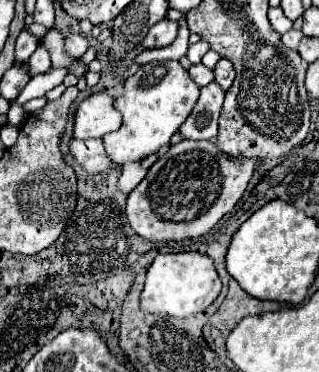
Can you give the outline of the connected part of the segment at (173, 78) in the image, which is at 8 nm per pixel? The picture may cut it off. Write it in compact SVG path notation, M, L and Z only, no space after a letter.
M152 61L142 65L124 83L124 93L114 97L114 109L122 113L122 125L118 131L108 133L102 141L106 155L114 165L128 161L140 161L148 155L160 153L170 145L170 137L190 115L200 87L190 79L188 71L178 61Z

